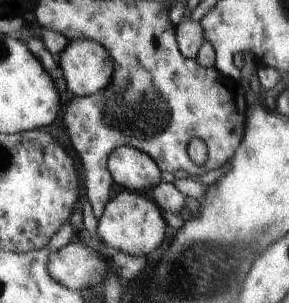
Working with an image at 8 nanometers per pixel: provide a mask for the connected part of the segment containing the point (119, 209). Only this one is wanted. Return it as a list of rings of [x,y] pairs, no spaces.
[[[131,190],[117,193],[98,219],[98,237],[107,247],[134,256],[151,255],[165,239],[165,221],[161,217],[159,207]]]

